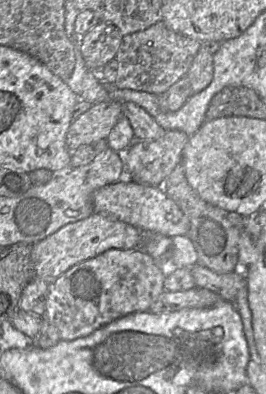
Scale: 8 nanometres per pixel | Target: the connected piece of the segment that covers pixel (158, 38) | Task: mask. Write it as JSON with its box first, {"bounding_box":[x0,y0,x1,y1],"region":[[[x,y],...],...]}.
{"bounding_box":[113,22,201,95],"region":[[[163,22],[123,36],[116,54],[118,73],[113,87],[161,95],[185,77],[201,49],[201,42],[169,29]]]}

